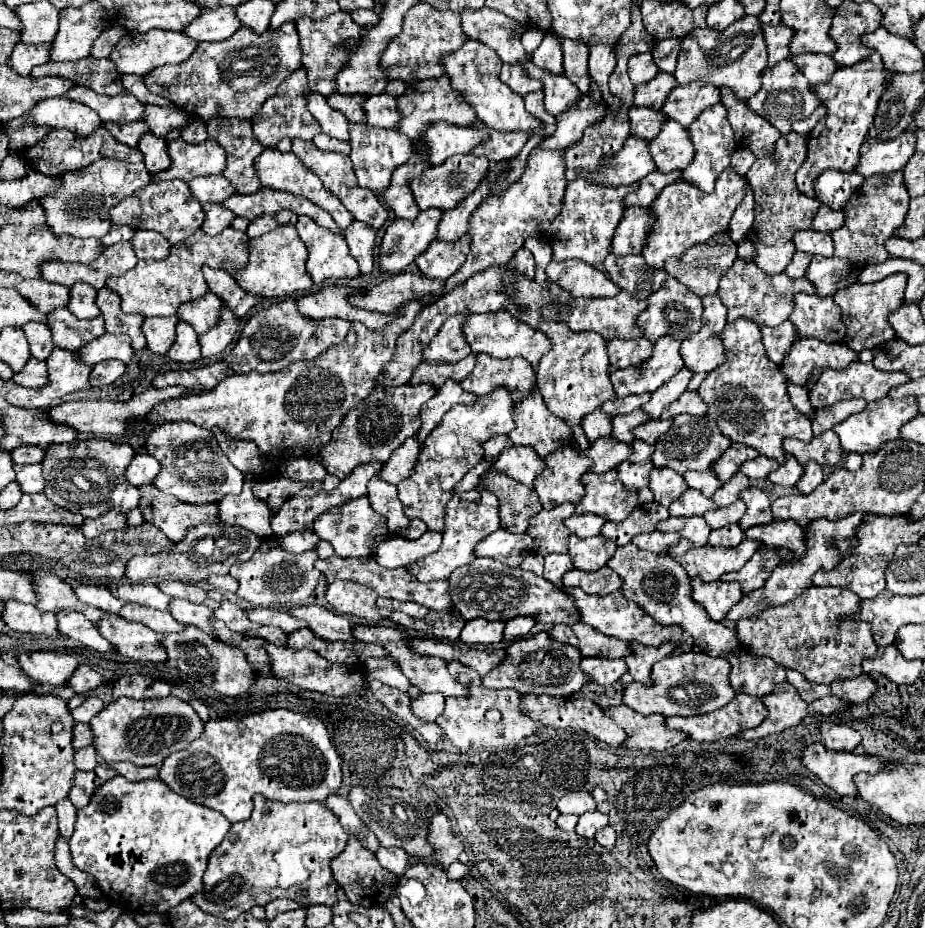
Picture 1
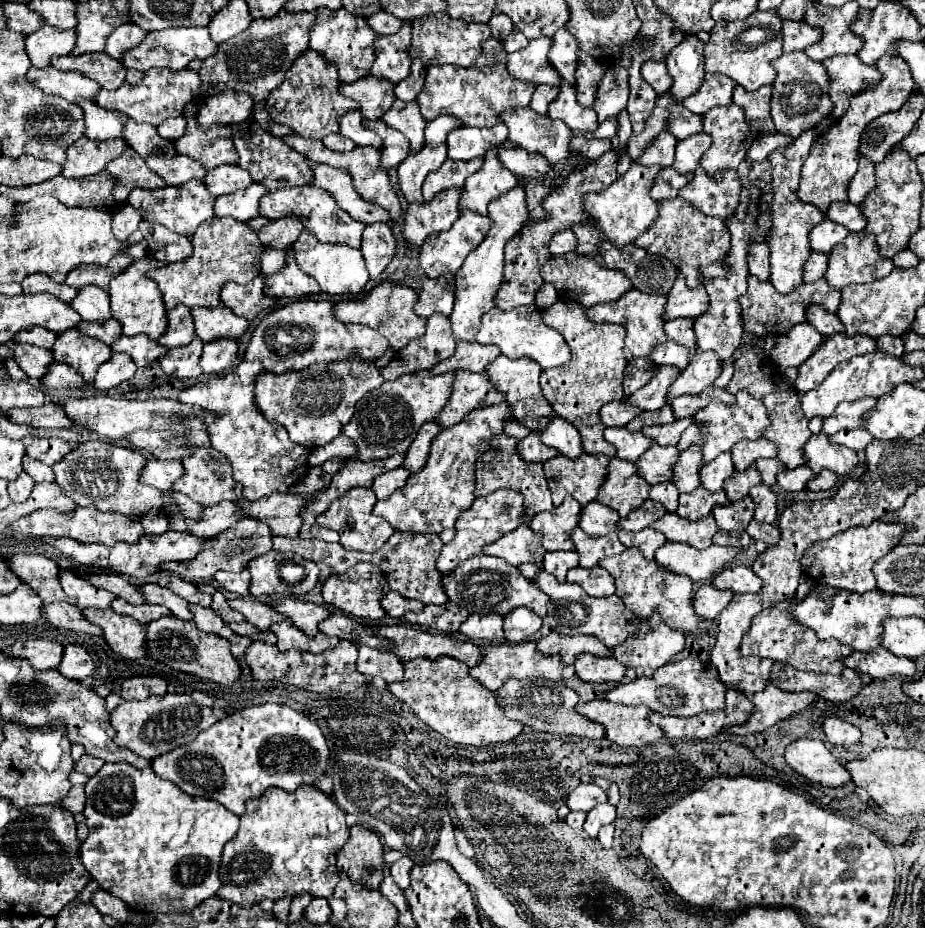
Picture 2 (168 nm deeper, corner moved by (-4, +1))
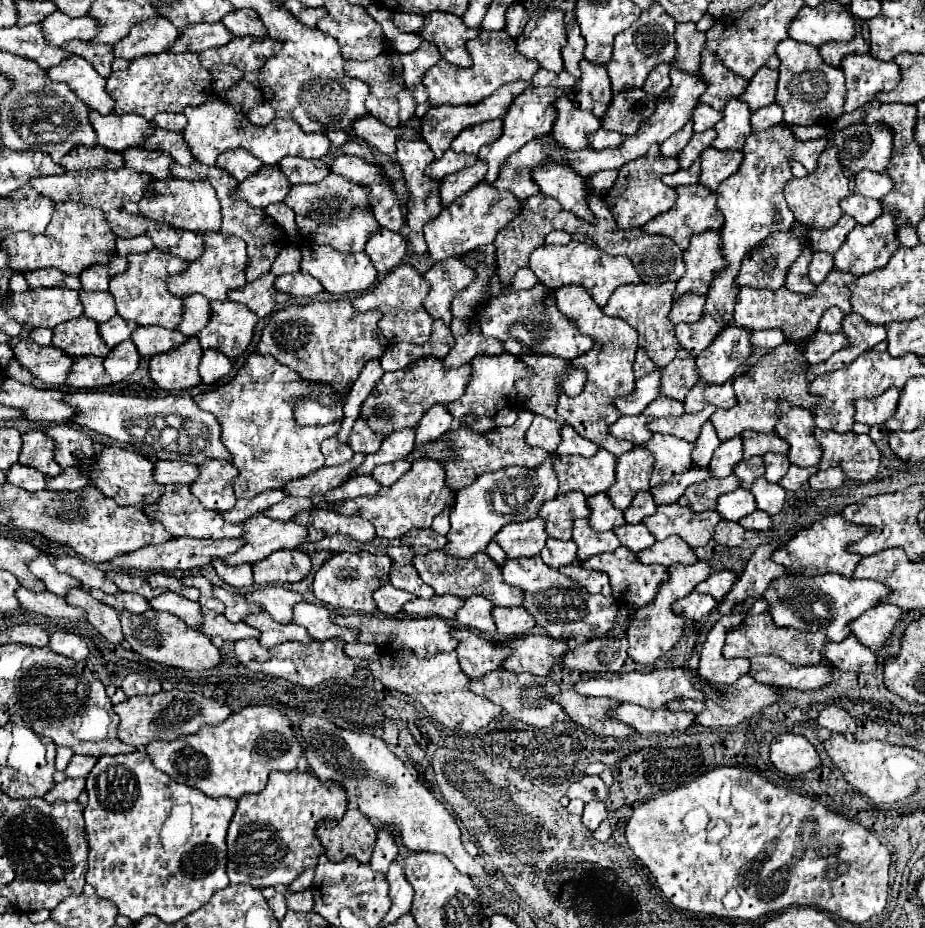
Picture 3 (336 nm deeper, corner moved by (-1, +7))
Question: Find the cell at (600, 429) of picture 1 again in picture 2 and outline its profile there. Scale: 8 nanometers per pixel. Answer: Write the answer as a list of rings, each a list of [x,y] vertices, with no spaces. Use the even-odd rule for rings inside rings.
[[[623,400],[619,402],[611,402],[611,404],[605,404],[599,412],[601,416],[601,422],[609,428],[615,428],[615,426],[625,426],[627,422],[631,422],[635,416],[639,416],[641,410],[639,408],[633,408],[633,406],[627,406]]]

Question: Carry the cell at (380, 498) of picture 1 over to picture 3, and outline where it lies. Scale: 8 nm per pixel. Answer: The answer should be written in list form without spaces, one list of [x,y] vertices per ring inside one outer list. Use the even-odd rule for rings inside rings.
[[[396,460],[396,462],[388,462],[382,466],[376,466],[372,470],[372,476],[382,484],[382,486],[390,486],[392,482],[396,482],[404,472],[408,472],[410,462],[408,460]]]

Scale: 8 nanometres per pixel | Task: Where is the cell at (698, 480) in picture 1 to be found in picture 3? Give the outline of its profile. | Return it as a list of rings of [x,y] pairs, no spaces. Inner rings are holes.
[[[734,436],[732,440],[726,440],[718,446],[708,468],[712,470],[714,478],[726,478],[732,474],[732,468],[740,460],[742,460],[742,440],[740,436]]]

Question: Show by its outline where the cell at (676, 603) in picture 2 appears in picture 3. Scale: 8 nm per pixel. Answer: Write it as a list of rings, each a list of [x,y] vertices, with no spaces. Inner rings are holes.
[[[620,546],[616,548],[614,552],[604,552],[604,554],[596,554],[596,556],[590,556],[590,560],[586,562],[578,562],[582,564],[582,568],[586,570],[598,570],[598,572],[606,572],[608,578],[610,578],[610,586],[612,586],[612,592],[618,596],[622,596],[624,600],[632,602],[636,608],[642,608],[650,602],[650,594],[658,590],[658,584],[668,580],[668,574],[666,574],[666,568],[660,566],[660,564],[642,564],[636,560],[634,552],[630,552],[628,548]]]

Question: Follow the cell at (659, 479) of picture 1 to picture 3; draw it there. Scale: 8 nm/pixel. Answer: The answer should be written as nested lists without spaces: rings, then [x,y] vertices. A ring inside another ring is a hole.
[[[708,420],[696,440],[696,448],[692,452],[692,460],[696,468],[706,468],[710,464],[710,458],[714,454],[714,450],[720,446],[720,438],[716,436],[716,430],[712,428],[712,422]]]

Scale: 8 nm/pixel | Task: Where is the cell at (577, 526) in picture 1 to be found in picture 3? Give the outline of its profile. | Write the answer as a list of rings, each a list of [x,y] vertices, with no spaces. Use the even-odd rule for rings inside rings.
[[[606,494],[590,496],[588,498],[588,506],[592,510],[592,514],[590,514],[590,526],[596,532],[606,532],[606,530],[622,526],[626,522],[624,520],[624,512],[618,510],[618,508],[614,508],[612,500]]]

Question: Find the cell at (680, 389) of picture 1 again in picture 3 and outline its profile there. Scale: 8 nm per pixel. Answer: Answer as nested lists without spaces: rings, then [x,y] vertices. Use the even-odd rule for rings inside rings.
[[[736,324],[724,328],[724,332],[720,332],[720,336],[704,352],[700,352],[700,356],[696,356],[702,382],[730,382],[752,356],[754,346],[750,334],[750,328],[740,328]]]

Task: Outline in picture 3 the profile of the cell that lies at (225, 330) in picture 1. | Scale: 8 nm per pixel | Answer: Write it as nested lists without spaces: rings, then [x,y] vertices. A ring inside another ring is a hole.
[[[206,350],[202,354],[202,360],[200,360],[200,376],[202,376],[202,382],[204,384],[216,384],[230,370],[232,370],[232,360],[228,360],[228,356],[224,356],[222,352]]]

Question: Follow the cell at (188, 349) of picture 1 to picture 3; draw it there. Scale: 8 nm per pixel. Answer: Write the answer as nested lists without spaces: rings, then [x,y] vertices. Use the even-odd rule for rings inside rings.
[[[188,338],[182,346],[164,352],[160,356],[152,356],[148,370],[150,378],[158,388],[166,392],[182,392],[200,384],[198,362],[202,356],[202,348],[198,338]]]

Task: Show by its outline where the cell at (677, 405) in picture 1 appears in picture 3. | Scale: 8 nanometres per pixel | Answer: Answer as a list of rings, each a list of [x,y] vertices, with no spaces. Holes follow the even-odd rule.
[[[728,382],[728,384],[696,384],[684,400],[688,414],[696,414],[696,412],[704,410],[708,404],[712,404],[716,408],[736,406],[736,394],[732,388],[732,382]]]

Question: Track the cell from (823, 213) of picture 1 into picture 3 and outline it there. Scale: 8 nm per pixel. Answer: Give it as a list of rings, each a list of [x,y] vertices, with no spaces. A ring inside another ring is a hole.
[[[850,194],[848,198],[844,198],[840,202],[842,212],[852,216],[858,224],[870,224],[872,220],[876,220],[882,214],[880,202],[878,200],[868,200],[866,196],[854,196]]]

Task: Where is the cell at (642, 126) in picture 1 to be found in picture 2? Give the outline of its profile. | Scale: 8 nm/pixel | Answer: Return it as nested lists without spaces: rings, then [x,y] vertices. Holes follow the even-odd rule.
[[[681,104],[671,106],[671,118],[667,118],[667,132],[675,134],[675,138],[683,140],[689,134],[697,134],[701,132],[701,116],[691,114],[687,108],[683,108]]]

